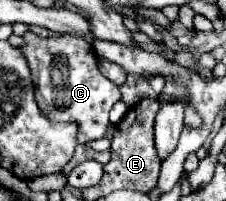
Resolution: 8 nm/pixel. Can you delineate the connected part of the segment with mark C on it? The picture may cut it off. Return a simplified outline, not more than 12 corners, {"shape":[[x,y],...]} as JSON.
{"shape":[[24,34],[36,102],[78,142],[106,136],[120,90],[80,36]]}

